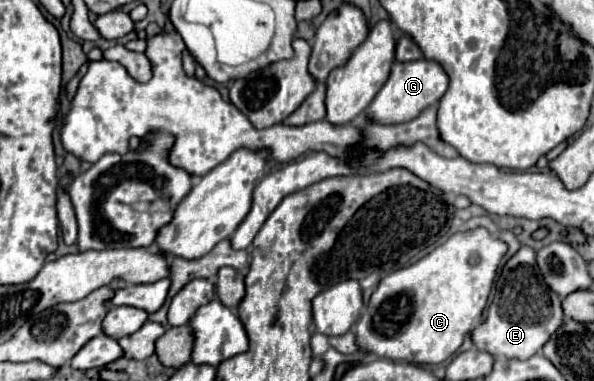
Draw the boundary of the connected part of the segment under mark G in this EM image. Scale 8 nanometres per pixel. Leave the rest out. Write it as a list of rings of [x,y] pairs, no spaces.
[[[418,59],[418,61],[408,61],[408,63],[396,61],[392,65],[392,73],[390,73],[386,85],[378,91],[374,101],[368,105],[366,117],[370,117],[378,123],[386,123],[386,125],[412,121],[426,107],[438,103],[442,99],[442,95],[446,93],[446,89],[448,89],[448,75],[440,63],[430,61],[430,59]]]

